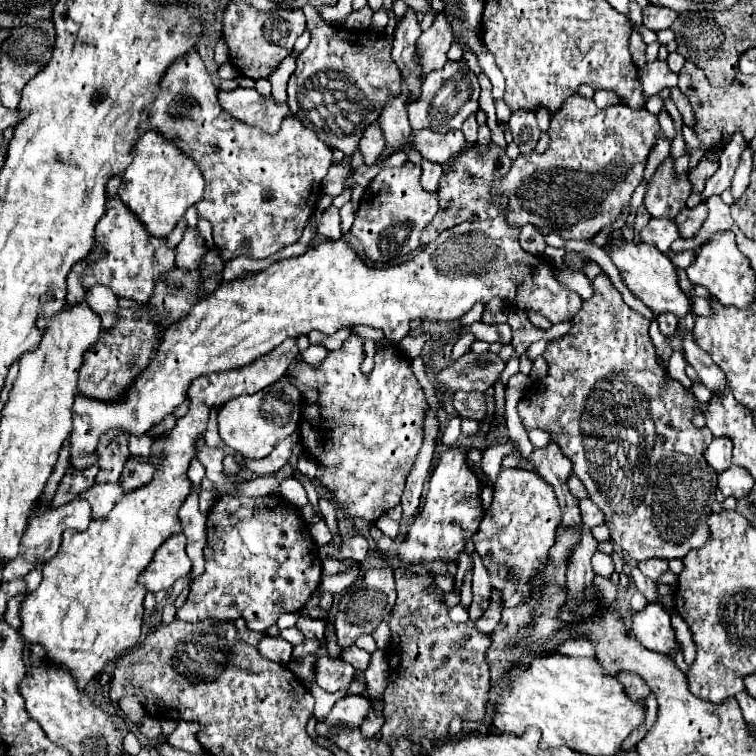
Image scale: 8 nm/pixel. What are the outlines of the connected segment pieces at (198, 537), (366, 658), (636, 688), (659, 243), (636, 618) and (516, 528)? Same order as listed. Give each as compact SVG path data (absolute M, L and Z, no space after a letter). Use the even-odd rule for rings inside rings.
M192 489L190 497L184 501L180 509L180 521L182 521L182 533L186 533L188 545L186 553L192 561L190 577L196 579L204 571L204 545L206 545L206 517L200 513L198 507L198 493Z
M356 645L348 647L348 649L342 649L340 657L344 661L348 661L350 665L354 665L354 669L360 669L360 671L366 671L368 665L370 665L370 659L372 659L372 653L364 651L364 649L358 649Z
M618 673L618 681L624 685L626 693L632 699L646 699L650 695L650 687L646 687L646 681L638 677L638 673Z
M652 217L650 223L642 229L640 237L642 237L644 243L656 245L662 253L668 253L672 241L680 239L680 233L678 233L676 221L666 219L666 217L664 217L664 219L654 219L654 217Z
M648 601L644 609L632 613L632 633L646 647L658 653L678 651L670 613L660 601Z
M522 469L500 471L494 485L494 501L486 509L486 515L472 541L474 549L482 555L482 561L490 573L492 587L502 591L504 607L514 607L532 593L532 579L536 575L534 571L542 565L542 561L546 561L546 553L550 545L554 545L560 513L562 511L554 495L554 487L544 481L540 473L530 473ZM500 565L516 571L516 581L520 585L514 585L514 581L504 583L504 577L500 577L500 573L494 573L494 569L500 569Z

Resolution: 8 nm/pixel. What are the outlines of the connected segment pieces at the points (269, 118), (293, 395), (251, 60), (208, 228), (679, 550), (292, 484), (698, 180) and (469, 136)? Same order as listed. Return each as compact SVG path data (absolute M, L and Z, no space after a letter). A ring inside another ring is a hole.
M234 89L234 91L220 91L218 101L224 111L232 117L262 129L264 133L278 133L282 119L288 113L288 105L276 103L272 97L264 99L258 95L256 89Z
M280 379L266 389L234 397L228 403L224 403L218 411L218 431L222 441L244 455L246 459L262 459L272 453L276 443L284 437L288 437L302 417L302 397L294 385L290 385L286 379Z
M230 3L222 17L222 39L228 45L230 63L240 75L250 79L268 77L280 61L292 51L296 39L306 29L306 19L300 9L286 11L256 11L246 3Z
M200 219L200 221L198 221L198 231L200 231L200 235L204 237L207 248L214 249L215 244L212 237L212 225L210 225L210 223L206 223L204 219Z
M604 273L594 279L594 287L596 287L596 293L588 301L584 301L582 309L572 317L572 321L574 321L572 329L564 337L552 341L550 347L544 351L544 357L546 357L548 367L550 367L548 375L534 381L526 389L524 397L518 403L518 415L520 415L522 425L526 429L544 429L544 431L550 433L550 437L554 441L558 441L562 453L574 465L572 471L586 485L586 489L590 493L590 499L602 509L602 513L606 517L606 527L610 529L610 539L614 543L618 543L626 555L630 555L632 559L638 559L638 561L640 559L652 559L652 557L662 557L662 559L684 557L688 551L706 545L706 541L710 539L710 529L706 525L706 517L712 513L712 505L716 503L716 491L718 491L718 473L706 463L706 459L702 455L704 449L710 445L710 441L714 437L712 437L710 429L696 427L692 423L694 411L700 409L702 413L706 413L708 403L698 403L696 395L690 389L686 389L680 381L666 375L664 367L656 359L656 349L654 349L654 343L652 343L652 339L648 335L650 321L624 303L620 291L610 283L610 279Z
M288 477L282 481L280 485L280 495L286 499L286 501L292 501L296 507L302 507L308 503L306 499L306 491L302 487L302 483L296 479L296 477Z
M700 159L698 165L694 169L690 169L690 173L688 173L688 179L692 183L692 191L700 193L706 187L706 181L716 173L716 169L718 169L718 163L708 161L708 159Z
M470 115L466 121L464 121L464 127L462 127L462 133L466 137L466 141L472 145L476 143L476 131L478 131L478 121L476 121L476 115Z

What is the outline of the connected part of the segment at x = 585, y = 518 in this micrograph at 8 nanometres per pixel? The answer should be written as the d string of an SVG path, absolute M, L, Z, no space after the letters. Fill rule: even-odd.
M590 499L580 501L580 511L582 511L582 523L590 525L590 529L596 525L604 525L604 517L602 517L600 509Z

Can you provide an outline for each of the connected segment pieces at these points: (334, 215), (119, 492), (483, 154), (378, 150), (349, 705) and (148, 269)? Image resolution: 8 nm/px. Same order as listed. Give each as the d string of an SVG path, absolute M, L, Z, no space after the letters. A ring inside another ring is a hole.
M330 205L324 213L322 213L322 219L318 223L318 233L326 239L340 239L342 233L340 233L340 215L338 215L338 209L334 205Z
M108 483L108 485L94 485L92 489L84 491L80 499L86 499L92 505L94 519L102 519L112 511L112 507L118 503L122 495L124 495L124 489L120 489L118 483Z
M494 143L482 147L482 149L470 149L472 157L466 163L466 153L460 153L446 169L440 187L438 187L438 195L440 195L440 209L434 215L434 221L430 221L430 225L424 229L422 233L422 245L432 243L444 229L450 229L458 223L464 221L480 221L480 219L494 219L498 215L502 215L506 211L506 197L498 195L492 191L494 181L502 178L507 174L512 165L512 161L506 155L505 151L496 147Z
M378 123L368 125L362 139L360 139L360 151L362 151L364 163L366 165L376 165L384 147L386 147L386 143L384 143L384 137L382 137L382 131L380 131Z
M346 695L340 701L336 701L334 709L326 715L324 721L318 721L316 731L318 735L326 737L326 733L330 733L330 729L334 729L334 725L350 725L350 729L358 729L364 719L368 717L372 705L370 699L364 695Z
M120 197L106 201L106 213L98 221L95 245L106 247L106 257L88 265L82 273L82 285L86 289L94 285L106 285L116 295L148 303L154 295L154 287L164 273L174 269L174 251L168 249L166 241L152 237L134 217L134 213L120 201Z

